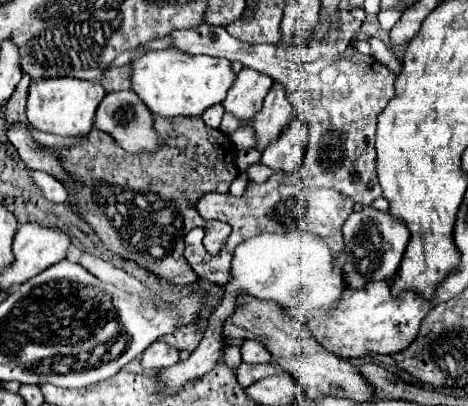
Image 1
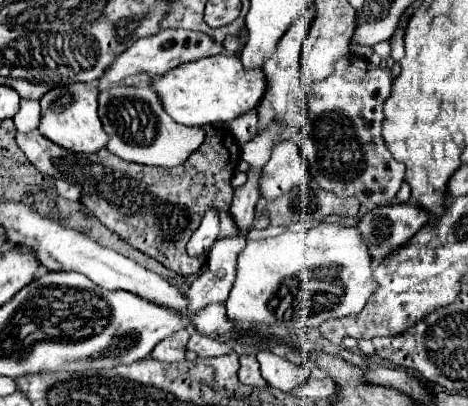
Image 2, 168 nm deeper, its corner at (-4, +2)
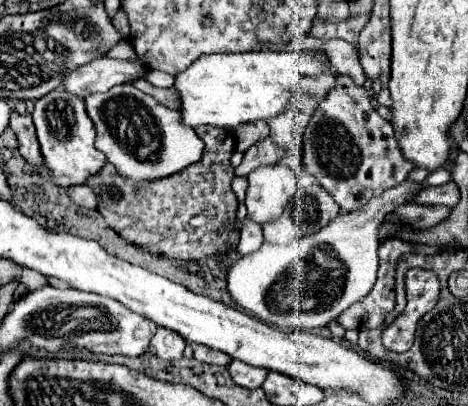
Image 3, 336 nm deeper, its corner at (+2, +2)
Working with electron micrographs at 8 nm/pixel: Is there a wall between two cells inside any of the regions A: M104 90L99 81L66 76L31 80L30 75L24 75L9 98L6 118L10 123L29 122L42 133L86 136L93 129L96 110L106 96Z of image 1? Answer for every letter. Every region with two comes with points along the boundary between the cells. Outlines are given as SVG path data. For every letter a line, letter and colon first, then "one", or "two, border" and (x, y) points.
A: two, border (31, 80), (26, 88), (24, 102), (24, 114), (28, 121)

